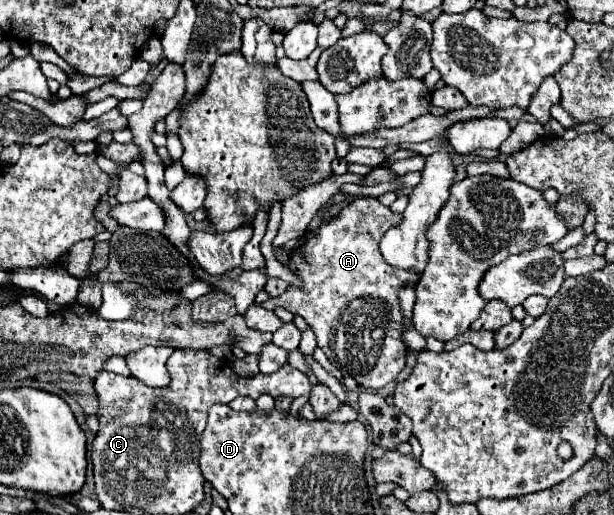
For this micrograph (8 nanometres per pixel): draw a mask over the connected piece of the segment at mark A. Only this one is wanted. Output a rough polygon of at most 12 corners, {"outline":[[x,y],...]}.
{"outline":[[353,200],[293,252],[305,288],[261,303],[313,328],[343,376],[381,390],[403,370],[389,266],[401,224]]}

